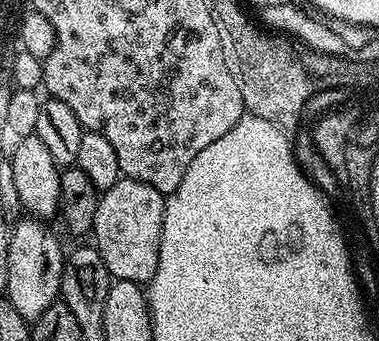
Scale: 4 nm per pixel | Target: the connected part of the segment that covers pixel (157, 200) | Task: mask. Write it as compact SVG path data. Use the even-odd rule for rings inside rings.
M121 176L114 187L100 193L91 236L96 250L102 255L102 263L106 263L108 273L115 280L144 287L158 271L165 200L165 194L148 183L125 176Z

